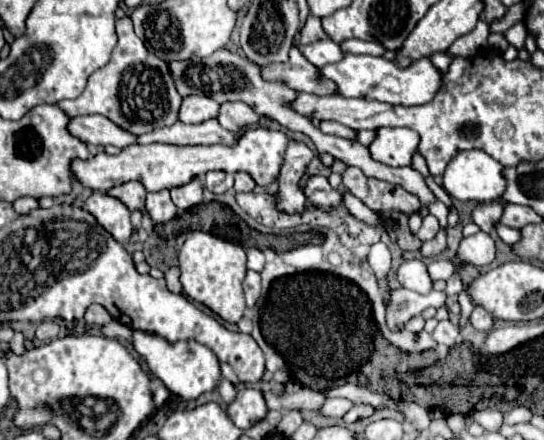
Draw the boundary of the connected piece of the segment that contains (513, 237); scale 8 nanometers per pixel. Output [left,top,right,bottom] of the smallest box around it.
[496,224,522,246]

